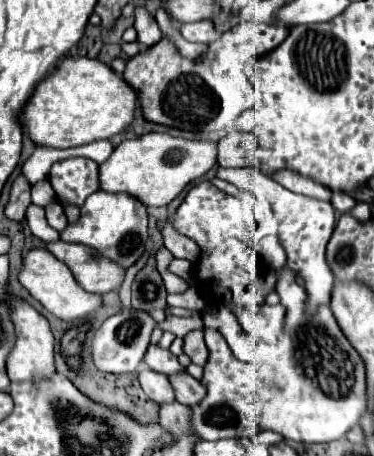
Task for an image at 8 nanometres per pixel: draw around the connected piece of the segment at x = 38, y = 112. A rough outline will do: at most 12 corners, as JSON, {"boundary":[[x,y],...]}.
{"boundary":[[67,57],[21,123],[37,145],[125,131],[137,89],[107,63]]}

